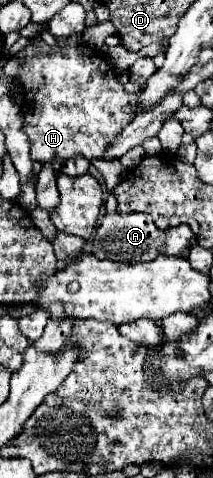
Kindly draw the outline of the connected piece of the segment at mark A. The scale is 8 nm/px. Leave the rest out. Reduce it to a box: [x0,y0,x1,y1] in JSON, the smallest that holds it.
[92,212,196,262]

